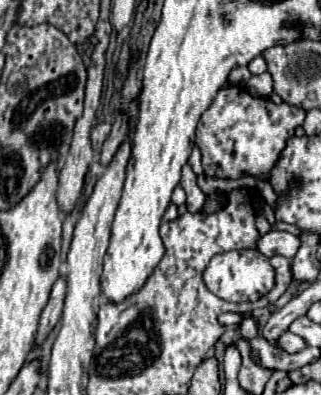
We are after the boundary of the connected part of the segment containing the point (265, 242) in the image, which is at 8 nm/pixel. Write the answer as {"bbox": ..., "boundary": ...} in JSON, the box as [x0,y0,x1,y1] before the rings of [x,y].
{"bbox":[258,230,300,258],"boundary":[[[270,230],[266,236],[260,238],[258,242],[258,252],[262,252],[264,256],[274,256],[274,254],[282,254],[286,258],[294,258],[294,254],[298,252],[300,246],[300,238],[290,234],[290,232],[280,232],[280,230]]]}

